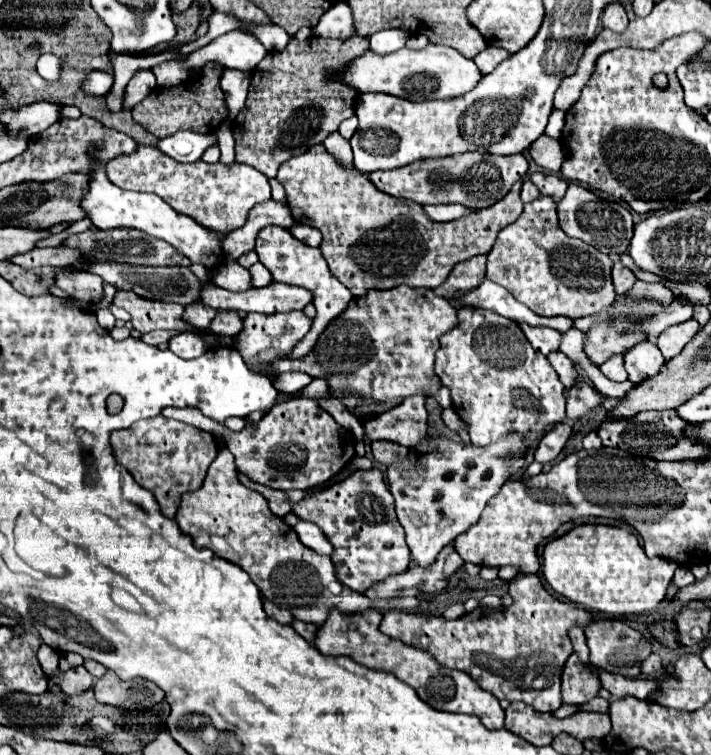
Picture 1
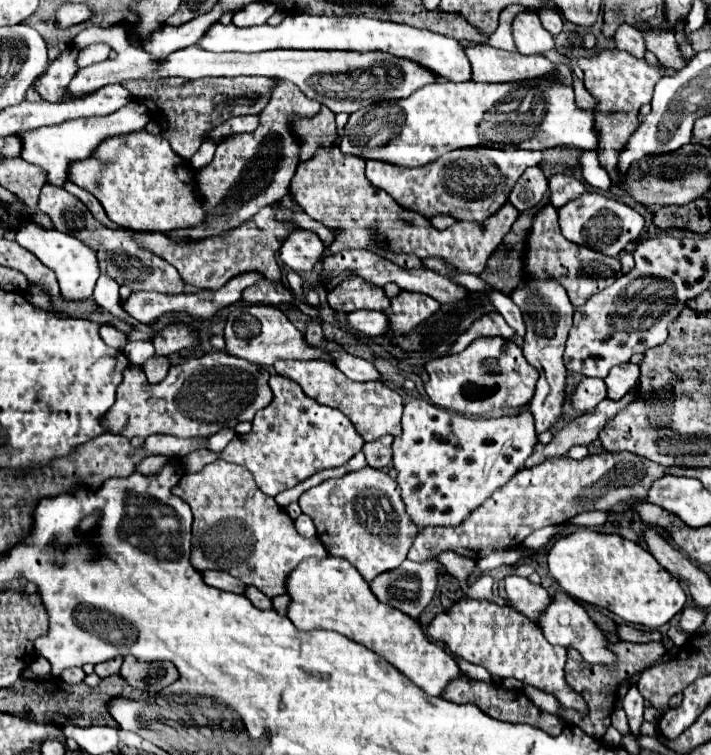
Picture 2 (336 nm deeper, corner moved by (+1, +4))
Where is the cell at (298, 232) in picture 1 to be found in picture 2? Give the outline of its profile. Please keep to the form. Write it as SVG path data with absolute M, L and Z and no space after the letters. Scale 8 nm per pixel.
M295 228L279 248L281 260L295 272L309 272L319 262L321 252L323 242L319 242L319 236L303 228Z

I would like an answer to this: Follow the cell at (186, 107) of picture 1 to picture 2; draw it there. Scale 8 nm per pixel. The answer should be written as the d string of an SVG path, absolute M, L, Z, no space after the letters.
M255 76L201 78L201 80L161 78L161 80L131 80L125 82L123 86L131 92L133 100L139 100L149 108L151 120L155 120L161 126L161 136L171 144L175 154L189 160L215 126L223 124L233 116L259 114L259 110L263 110L269 102L269 90L273 86L273 80Z

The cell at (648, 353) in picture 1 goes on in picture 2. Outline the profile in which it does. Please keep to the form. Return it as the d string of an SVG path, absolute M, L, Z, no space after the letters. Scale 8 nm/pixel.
M631 362L613 366L611 372L609 372L609 376L605 378L607 396L611 400L619 400L621 396L625 396L639 382L639 374L641 374L639 366L631 364Z

